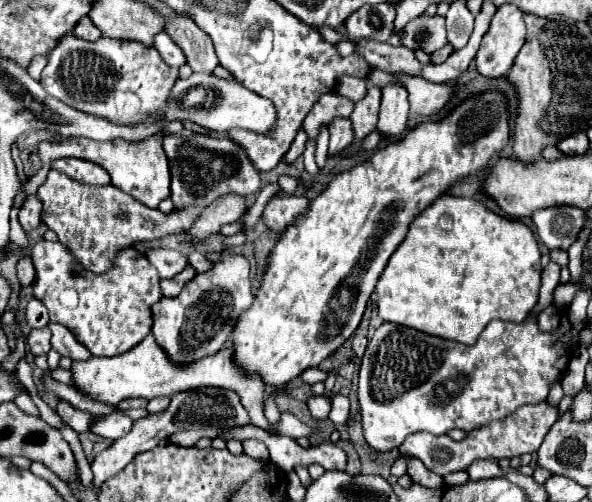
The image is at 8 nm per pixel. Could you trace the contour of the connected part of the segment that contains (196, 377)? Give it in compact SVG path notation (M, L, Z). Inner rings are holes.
M148 334L140 344L136 344L136 348L114 356L114 358L90 358L86 362L74 362L72 364L72 376L74 382L78 384L78 388L86 394L90 394L92 398L106 402L106 404L118 404L126 398L156 398L156 396L172 396L184 390L192 390L192 388L204 388L204 386L212 386L212 388L230 388L234 390L240 400L244 402L244 408L250 414L252 424L264 428L266 432L272 434L272 430L268 430L268 420L262 412L262 400L266 398L266 384L264 380L256 374L256 372L244 372L244 368L240 368L234 360L234 348L224 348L212 356L204 356L196 362L190 364L178 364L174 360L170 360L170 356L166 354L164 348L160 348L154 340L152 334Z

